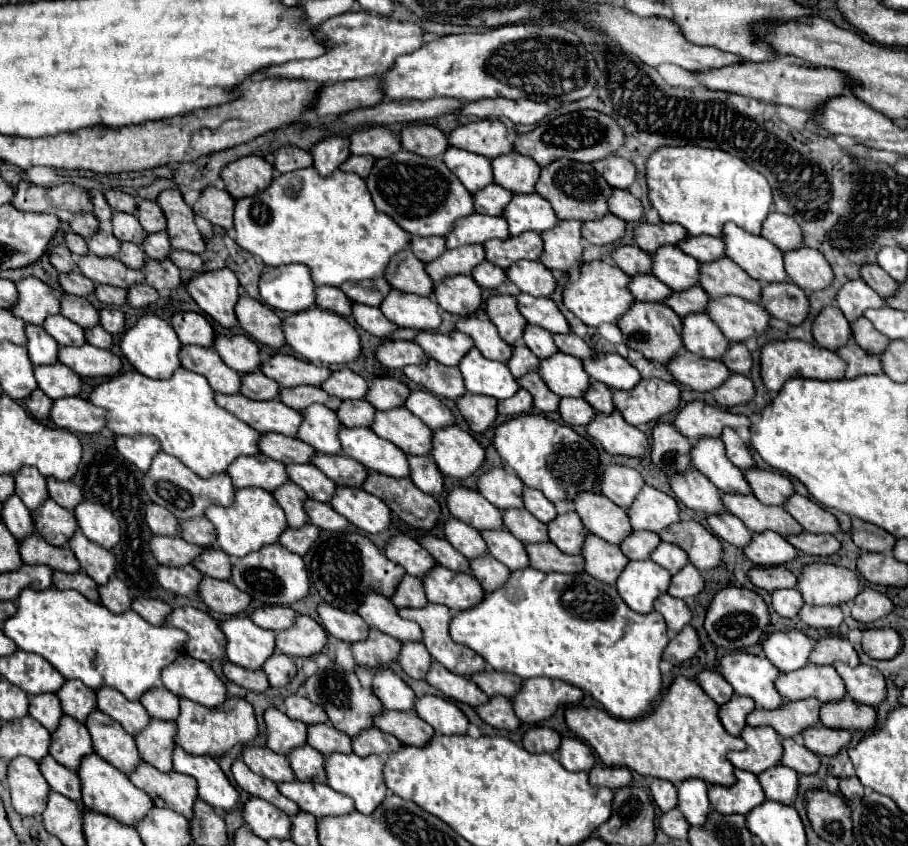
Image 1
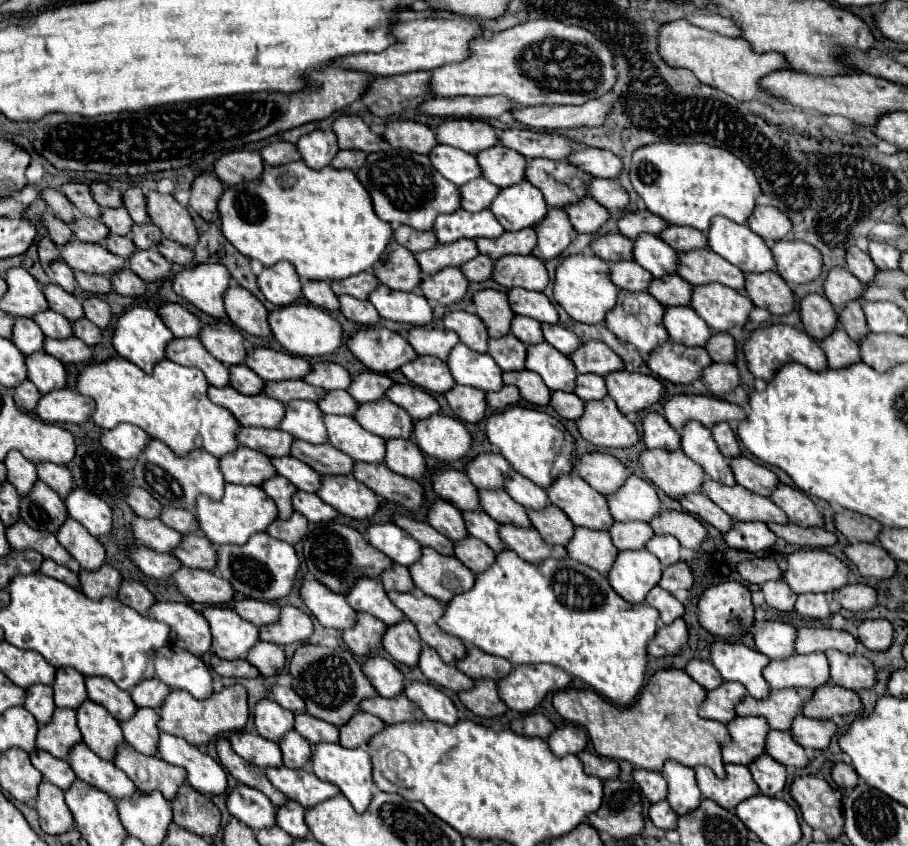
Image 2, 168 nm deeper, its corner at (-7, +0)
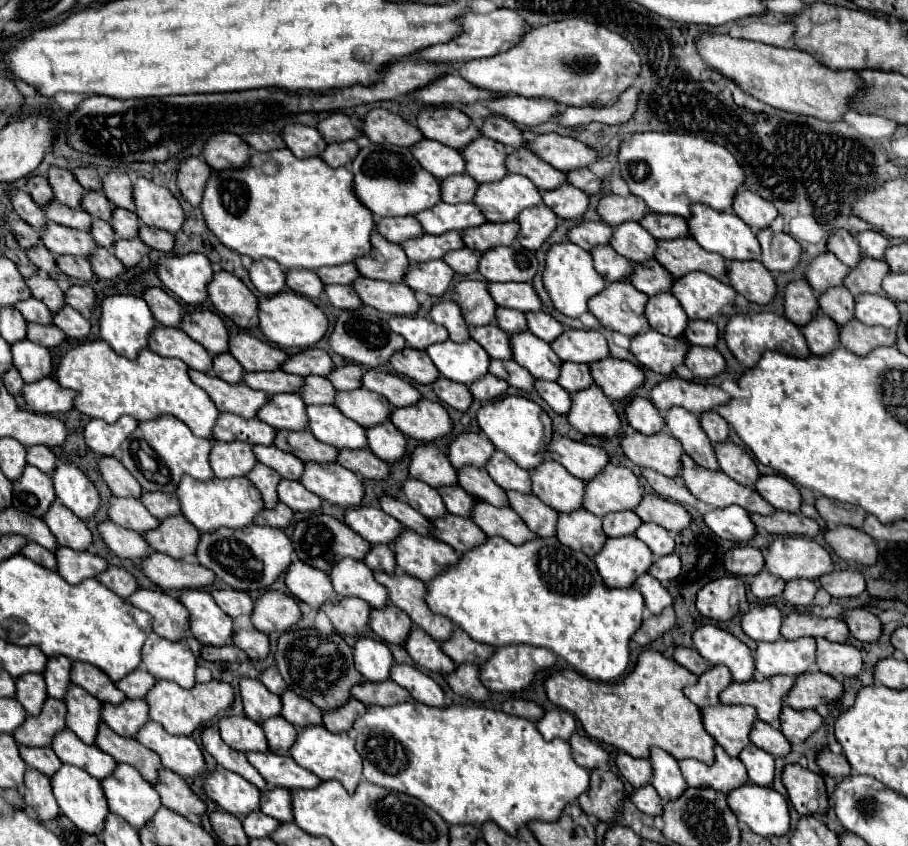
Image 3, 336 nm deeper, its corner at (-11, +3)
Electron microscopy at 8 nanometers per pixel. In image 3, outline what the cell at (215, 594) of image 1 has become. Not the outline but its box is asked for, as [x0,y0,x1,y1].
[142,553,216,591]

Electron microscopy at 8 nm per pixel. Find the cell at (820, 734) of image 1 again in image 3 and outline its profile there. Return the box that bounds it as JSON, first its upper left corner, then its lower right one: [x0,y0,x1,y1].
[780,707,824,741]

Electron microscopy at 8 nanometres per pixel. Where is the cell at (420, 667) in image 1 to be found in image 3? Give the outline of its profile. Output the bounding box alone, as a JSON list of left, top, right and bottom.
[370,605,412,645]

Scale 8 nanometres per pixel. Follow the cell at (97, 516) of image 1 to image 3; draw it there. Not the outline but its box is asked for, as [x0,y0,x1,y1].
[52,463,100,519]

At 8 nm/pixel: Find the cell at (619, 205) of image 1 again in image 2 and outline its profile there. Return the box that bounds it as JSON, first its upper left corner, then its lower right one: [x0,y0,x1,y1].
[588,178,628,208]

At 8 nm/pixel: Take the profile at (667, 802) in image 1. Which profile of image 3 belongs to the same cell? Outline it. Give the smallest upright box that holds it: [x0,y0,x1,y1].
[616,753,652,787]

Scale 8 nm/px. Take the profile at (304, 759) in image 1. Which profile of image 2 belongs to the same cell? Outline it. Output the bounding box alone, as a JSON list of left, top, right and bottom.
[278,730,312,768]

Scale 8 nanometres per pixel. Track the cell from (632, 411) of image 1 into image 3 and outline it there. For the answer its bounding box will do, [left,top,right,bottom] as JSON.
[590,357,644,401]

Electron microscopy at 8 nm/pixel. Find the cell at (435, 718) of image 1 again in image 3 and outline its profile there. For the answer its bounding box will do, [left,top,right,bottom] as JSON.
[390,665,446,707]

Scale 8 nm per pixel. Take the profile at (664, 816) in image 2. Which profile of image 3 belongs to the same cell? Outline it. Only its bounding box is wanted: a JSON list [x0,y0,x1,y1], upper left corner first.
[630,785,664,817]

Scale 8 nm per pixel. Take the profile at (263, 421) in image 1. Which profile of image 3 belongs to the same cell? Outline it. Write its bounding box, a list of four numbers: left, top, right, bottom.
[190,371,270,419]

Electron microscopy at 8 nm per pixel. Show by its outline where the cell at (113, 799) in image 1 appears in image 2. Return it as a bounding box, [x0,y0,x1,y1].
[68,742,136,800]

